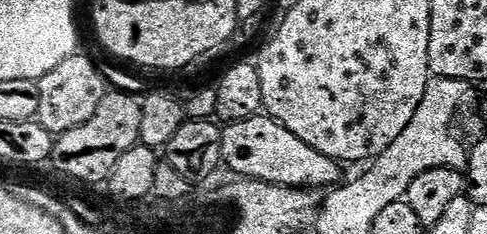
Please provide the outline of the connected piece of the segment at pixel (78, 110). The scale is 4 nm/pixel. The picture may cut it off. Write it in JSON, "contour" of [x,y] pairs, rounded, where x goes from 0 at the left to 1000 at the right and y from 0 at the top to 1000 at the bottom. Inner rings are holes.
{"contour":[[[156,231],[133,248],[133,265],[109,282],[109,299],[101,299],[101,316],[92,316],[76,350],[84,385],[78,521],[115,590],[183,521],[183,504],[199,487],[199,453],[207,453],[207,436],[220,415],[224,389],[220,342],[211,329],[209,299],[179,239],[185,235]]]}

